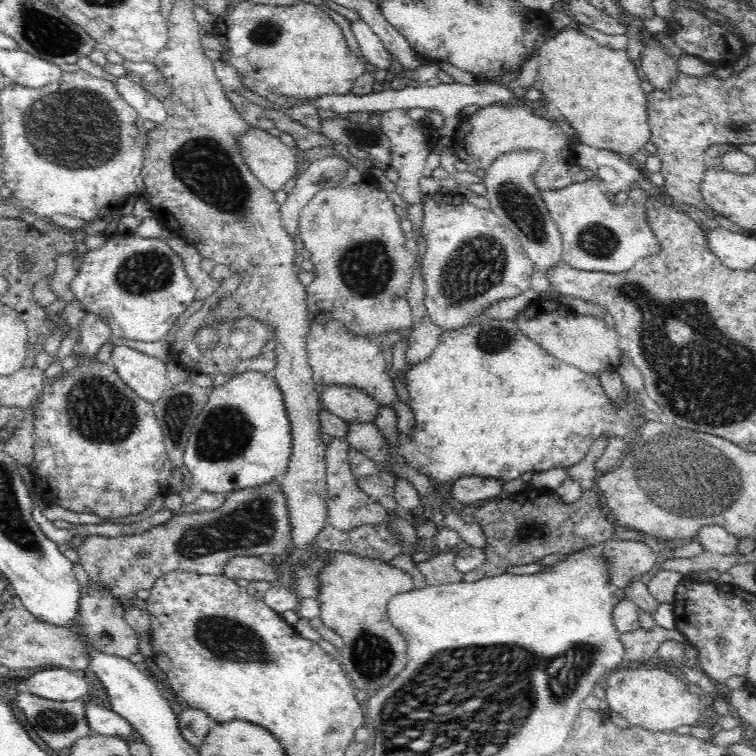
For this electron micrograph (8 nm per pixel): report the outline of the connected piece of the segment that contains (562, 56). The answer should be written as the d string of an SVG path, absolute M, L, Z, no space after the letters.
M564 27L555 31L539 48L538 70L536 78L543 83L541 95L574 128L580 142L613 150L621 156L631 159L644 144L650 140L651 130L647 115L647 94L640 87L641 80L636 73L636 66L628 57L628 52L616 50L598 44L592 37L577 29Z

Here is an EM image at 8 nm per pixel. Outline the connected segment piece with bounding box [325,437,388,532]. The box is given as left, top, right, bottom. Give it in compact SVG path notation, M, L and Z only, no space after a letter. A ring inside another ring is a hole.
M326 438L325 463L327 464L327 496L328 505L327 524L331 524L336 530L348 532L362 525L376 525L385 522L387 508L376 502L358 487L349 465L347 440L340 438Z

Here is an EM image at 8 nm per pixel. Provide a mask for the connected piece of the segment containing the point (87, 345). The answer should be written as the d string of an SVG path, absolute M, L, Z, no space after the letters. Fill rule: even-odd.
M87 312L82 320L81 332L78 342L82 344L83 349L75 356L94 361L102 345L108 343L112 338L111 329L107 321L100 315Z

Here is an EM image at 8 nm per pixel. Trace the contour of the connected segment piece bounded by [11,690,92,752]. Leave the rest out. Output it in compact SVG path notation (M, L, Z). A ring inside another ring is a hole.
M26 691L18 693L16 701L12 704L15 708L22 708L24 714L28 716L28 722L32 728L36 728L36 734L50 746L54 751L68 750L79 738L84 738L92 734L87 718L85 717L85 698L78 698L71 701L53 701L33 695Z

